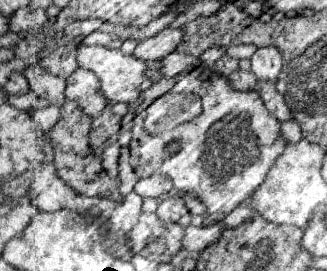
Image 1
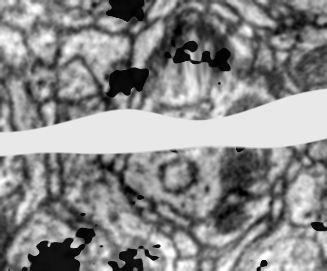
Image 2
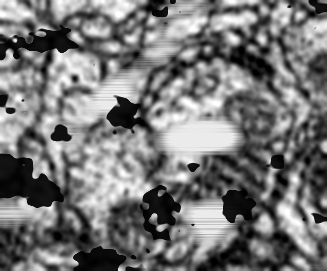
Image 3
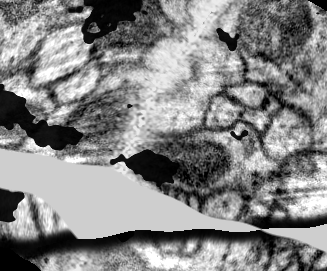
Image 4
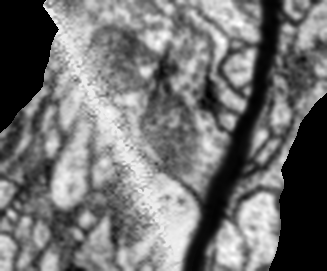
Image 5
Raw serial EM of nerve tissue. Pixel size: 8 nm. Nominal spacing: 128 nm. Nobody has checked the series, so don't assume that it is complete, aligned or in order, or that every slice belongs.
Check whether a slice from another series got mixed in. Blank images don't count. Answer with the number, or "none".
4

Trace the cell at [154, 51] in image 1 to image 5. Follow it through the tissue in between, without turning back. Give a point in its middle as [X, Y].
[227, 254]

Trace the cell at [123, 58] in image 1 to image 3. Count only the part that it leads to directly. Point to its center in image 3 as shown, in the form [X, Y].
[69, 67]

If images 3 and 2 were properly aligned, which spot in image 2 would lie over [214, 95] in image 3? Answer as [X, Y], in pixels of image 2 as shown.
[218, 111]

